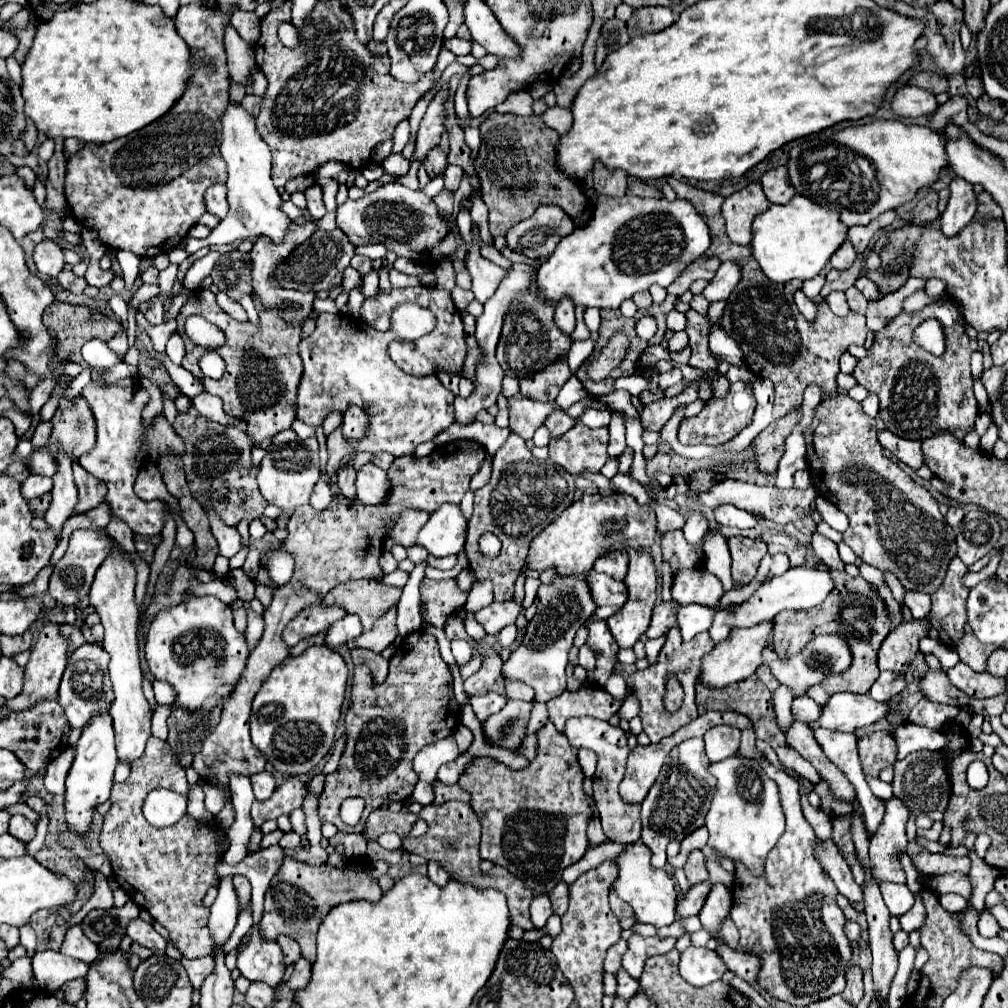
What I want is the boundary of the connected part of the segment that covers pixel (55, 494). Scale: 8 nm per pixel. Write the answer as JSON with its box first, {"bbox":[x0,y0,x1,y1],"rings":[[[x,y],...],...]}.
{"bbox":[44,453,78,537],"rings":[[[60,453],[58,455],[58,473],[54,475],[54,489],[52,489],[52,503],[48,513],[44,515],[50,531],[60,537],[64,523],[74,515],[74,507],[78,503],[78,489],[72,479],[72,463],[74,459]]]}

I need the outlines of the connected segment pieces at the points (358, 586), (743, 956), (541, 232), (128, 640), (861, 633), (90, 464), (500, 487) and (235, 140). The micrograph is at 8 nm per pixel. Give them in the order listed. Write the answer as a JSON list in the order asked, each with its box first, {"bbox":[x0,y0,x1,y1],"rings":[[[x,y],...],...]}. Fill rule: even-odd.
[{"bbox":[324,581,402,631],"rings":[[[348,581],[344,585],[334,587],[326,597],[324,605],[338,605],[346,613],[354,613],[360,617],[364,631],[370,631],[374,621],[392,607],[392,603],[398,603],[402,595],[402,589],[382,585],[378,581]]]},{"bbox":[716,943,760,983],"rings":[[[718,943],[716,955],[726,963],[726,967],[730,971],[734,971],[744,981],[748,981],[748,983],[756,981],[756,975],[758,975],[758,969],[760,969],[760,959],[756,959],[754,955],[734,951],[734,949],[730,949],[724,943]]]},{"bbox":[506,207,574,259],"rings":[[[540,207],[530,219],[516,223],[506,233],[508,249],[530,259],[548,259],[560,239],[574,231],[572,219],[560,207]]]},{"bbox":[90,555,150,763],"rings":[[[108,555],[104,563],[98,567],[92,589],[90,589],[90,605],[102,619],[106,629],[104,635],[104,649],[110,655],[110,679],[114,689],[114,703],[112,703],[112,719],[116,723],[116,749],[118,759],[132,763],[144,753],[146,741],[150,737],[148,713],[150,703],[142,693],[142,669],[138,657],[138,609],[134,603],[134,585],[136,585],[136,571],[134,565],[124,559],[124,555]]]},{"bbox":[774,571,890,705],"rings":[[[830,571],[830,575],[834,579],[834,589],[828,593],[824,603],[812,609],[804,609],[804,611],[782,611],[774,619],[774,651],[782,659],[798,655],[814,637],[824,635],[824,633],[838,633],[846,639],[850,653],[852,653],[852,663],[848,671],[826,675],[822,683],[806,691],[806,695],[812,697],[818,705],[824,705],[828,697],[838,691],[850,691],[850,693],[870,691],[872,683],[880,675],[880,669],[876,665],[878,649],[890,631],[888,609],[886,605],[882,605],[882,599],[876,595],[876,589],[872,587],[872,583],[864,581],[860,575],[850,577],[844,571]]]},{"bbox":[78,377,164,537],"rings":[[[136,377],[120,379],[118,383],[110,387],[90,383],[84,387],[82,393],[88,399],[88,405],[92,407],[92,413],[96,415],[98,439],[96,439],[94,449],[84,453],[78,459],[78,463],[94,477],[108,483],[106,503],[110,503],[112,515],[118,515],[120,519],[124,519],[130,525],[130,529],[142,537],[160,535],[162,525],[164,525],[164,511],[162,511],[164,503],[142,501],[134,493],[136,475],[142,463],[146,461],[144,455],[140,455],[140,413],[144,405],[148,403],[148,393],[140,387],[140,381]]]},{"bbox":[464,433,574,601],"rings":[[[510,433],[506,443],[494,453],[492,477],[482,489],[476,491],[474,513],[468,521],[468,537],[464,547],[474,579],[492,581],[494,601],[512,599],[514,581],[526,563],[530,541],[574,501],[574,491],[574,477],[564,469],[556,475],[554,469],[546,469],[542,463],[536,463],[534,455],[526,447],[526,441],[516,433]],[[484,531],[492,531],[502,541],[502,551],[492,563],[480,563],[478,537]]]},{"bbox":[182,103,292,255],"rings":[[[228,103],[224,115],[222,115],[222,145],[220,145],[222,159],[228,165],[228,203],[230,211],[220,221],[220,225],[208,235],[208,239],[192,239],[186,237],[182,241],[184,251],[188,255],[196,253],[198,249],[206,245],[222,245],[232,241],[244,241],[244,239],[256,239],[256,237],[268,237],[272,243],[282,243],[284,237],[290,233],[292,219],[280,209],[282,199],[278,189],[272,183],[270,177],[270,149],[268,143],[260,137],[256,129],[256,117],[242,107],[242,103]]]}]

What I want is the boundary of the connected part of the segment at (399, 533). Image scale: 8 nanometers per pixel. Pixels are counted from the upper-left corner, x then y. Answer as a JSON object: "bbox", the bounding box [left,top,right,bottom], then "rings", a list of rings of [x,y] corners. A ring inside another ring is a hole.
{"bbox":[390,511,428,547],"rings":[[[404,511],[404,515],[396,521],[396,525],[390,531],[390,537],[394,543],[400,543],[402,547],[412,547],[416,543],[418,531],[428,521],[428,513],[420,511]]]}

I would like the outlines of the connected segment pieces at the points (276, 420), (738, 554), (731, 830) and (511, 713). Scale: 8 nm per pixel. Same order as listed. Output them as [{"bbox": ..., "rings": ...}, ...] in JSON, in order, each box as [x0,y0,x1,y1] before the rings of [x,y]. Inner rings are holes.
[{"bbox":[178,289,302,445],"rings":[[[196,289],[190,293],[186,305],[182,307],[178,315],[178,335],[184,339],[186,345],[186,355],[182,359],[182,367],[194,373],[196,377],[202,379],[206,391],[210,395],[218,395],[224,401],[224,411],[228,415],[238,415],[248,423],[248,439],[250,445],[260,443],[266,437],[278,435],[280,431],[288,429],[292,421],[296,419],[296,387],[302,375],[302,359],[298,355],[298,343],[300,343],[300,327],[302,323],[296,325],[286,325],[282,319],[276,315],[276,311],[266,311],[262,309],[260,301],[254,297],[256,309],[260,313],[260,325],[252,323],[240,323],[226,315],[218,305],[216,305],[216,295],[210,289]],[[190,315],[202,315],[210,323],[218,325],[226,333],[226,343],[224,347],[218,349],[204,349],[194,345],[188,335],[184,333],[184,321]],[[208,351],[216,351],[224,363],[226,371],[222,379],[210,379],[202,377],[198,361],[202,355]]]},{"bbox":[728,537,768,583],"rings":[[[730,537],[728,547],[732,553],[732,561],[734,561],[732,579],[740,583],[750,583],[756,577],[760,559],[768,553],[768,545],[760,539]]]},{"bbox":[706,757,784,875],"rings":[[[728,757],[712,763],[708,773],[718,781],[706,815],[706,827],[710,833],[708,845],[732,861],[744,863],[754,875],[762,875],[768,851],[784,833],[784,811],[776,783],[768,779],[756,759],[746,757]]]},{"bbox":[482,701,532,751],"rings":[[[508,701],[500,713],[492,715],[492,719],[488,719],[488,723],[482,725],[486,737],[502,749],[516,751],[524,739],[530,709],[532,703]]]}]

